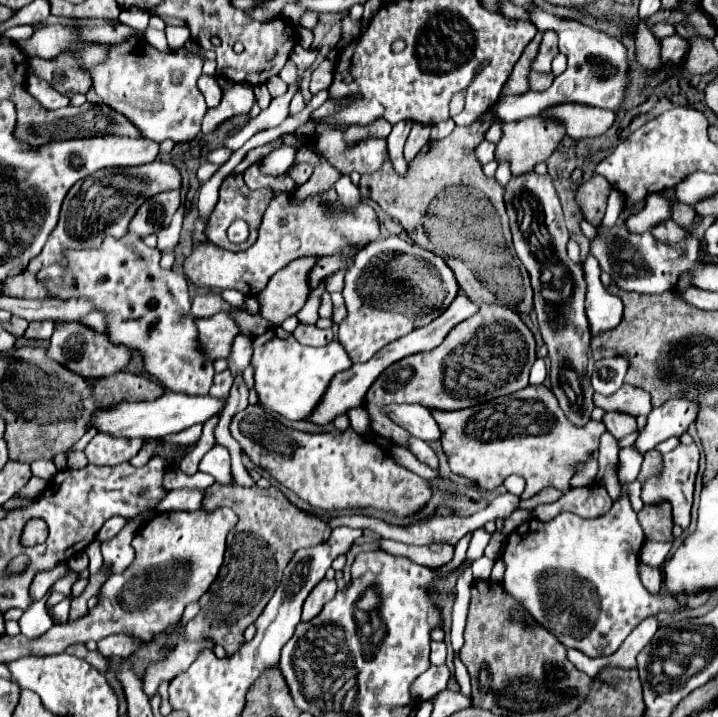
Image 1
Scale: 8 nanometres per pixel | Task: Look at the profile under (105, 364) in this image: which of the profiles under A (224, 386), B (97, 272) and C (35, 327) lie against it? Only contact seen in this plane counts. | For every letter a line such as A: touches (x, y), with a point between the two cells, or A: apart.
A: apart
B: touches (117, 342)
C: touches (54, 330)

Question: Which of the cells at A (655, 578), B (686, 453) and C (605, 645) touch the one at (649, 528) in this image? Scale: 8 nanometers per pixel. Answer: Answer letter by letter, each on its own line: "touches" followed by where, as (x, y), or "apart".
A: apart
B: touches (670, 505)
C: touches (640, 524)

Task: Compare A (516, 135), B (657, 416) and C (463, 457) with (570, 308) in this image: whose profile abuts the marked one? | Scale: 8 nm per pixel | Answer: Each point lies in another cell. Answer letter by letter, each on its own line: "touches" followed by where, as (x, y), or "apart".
A: touches (522, 174)
B: apart
C: touches (565, 413)

